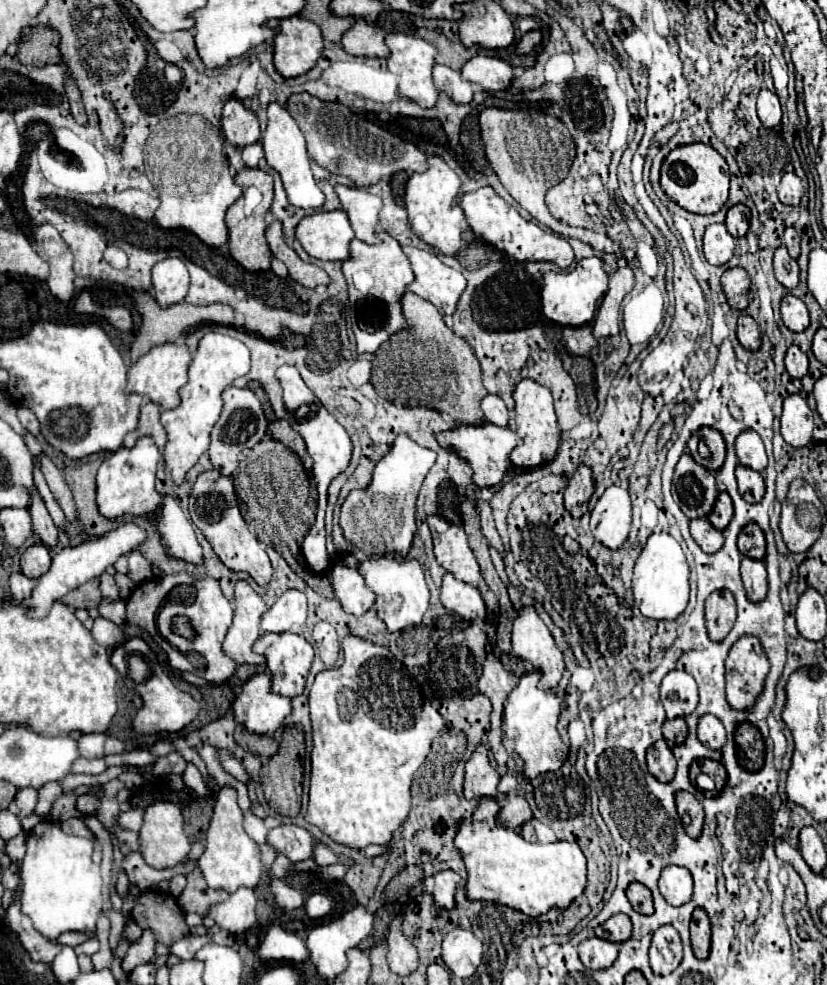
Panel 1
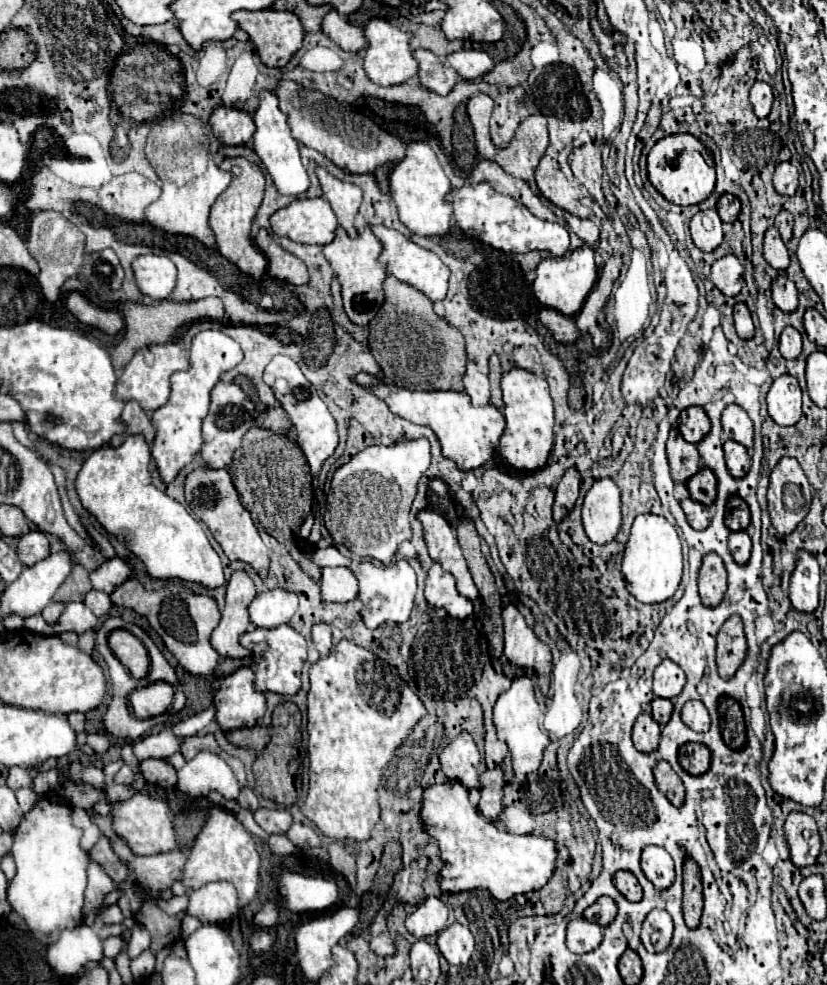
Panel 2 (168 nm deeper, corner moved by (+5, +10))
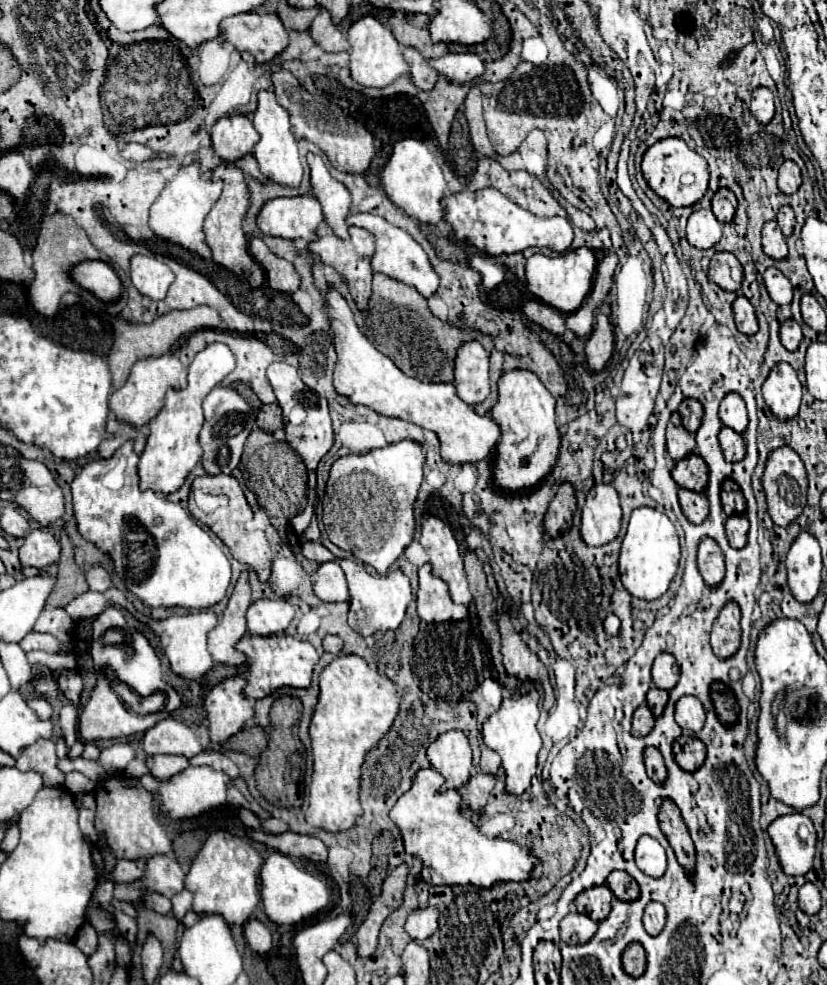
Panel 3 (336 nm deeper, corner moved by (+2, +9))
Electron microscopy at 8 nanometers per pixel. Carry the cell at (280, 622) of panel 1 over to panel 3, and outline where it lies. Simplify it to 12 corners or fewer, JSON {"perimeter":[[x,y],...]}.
{"perimeter":[[283,597],[257,599],[247,609],[253,635],[283,633],[295,609]]}

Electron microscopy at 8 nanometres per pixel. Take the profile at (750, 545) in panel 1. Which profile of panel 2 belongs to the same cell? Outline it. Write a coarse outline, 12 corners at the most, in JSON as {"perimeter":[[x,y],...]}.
{"perimeter":[[740,496],[726,504],[726,526],[746,530],[750,524],[748,504]]}

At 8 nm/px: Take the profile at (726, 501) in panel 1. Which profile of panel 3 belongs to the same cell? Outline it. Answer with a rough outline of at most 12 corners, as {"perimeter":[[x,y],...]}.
{"perimeter":[[691,453],[675,465],[673,479],[683,489],[703,493],[709,467]]}

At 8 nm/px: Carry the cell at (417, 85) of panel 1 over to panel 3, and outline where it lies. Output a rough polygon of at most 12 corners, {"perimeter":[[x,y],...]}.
{"perimeter":[[375,17],[351,25],[351,75],[389,87],[409,73],[403,47]]}

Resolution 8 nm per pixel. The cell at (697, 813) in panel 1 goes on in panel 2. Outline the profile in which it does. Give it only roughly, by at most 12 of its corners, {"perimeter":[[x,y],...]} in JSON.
{"perimeter":[[666,760],[654,766],[658,790],[674,804],[684,802],[684,786]]}

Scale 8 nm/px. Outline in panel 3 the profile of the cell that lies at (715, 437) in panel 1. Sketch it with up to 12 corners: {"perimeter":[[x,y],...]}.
{"perimeter":[[695,399],[679,405],[683,427],[695,433],[701,427],[703,407]]}

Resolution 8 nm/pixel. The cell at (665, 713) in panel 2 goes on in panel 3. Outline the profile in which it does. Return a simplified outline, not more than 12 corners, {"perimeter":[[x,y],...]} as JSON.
{"perimeter":[[651,689],[647,693],[647,705],[655,717],[663,715],[669,699],[667,691]]}

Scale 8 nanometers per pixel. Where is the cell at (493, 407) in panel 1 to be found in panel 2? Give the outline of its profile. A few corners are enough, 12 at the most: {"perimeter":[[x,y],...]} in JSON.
{"perimeter":[[466,364],[464,390],[474,406],[490,402],[488,376]]}

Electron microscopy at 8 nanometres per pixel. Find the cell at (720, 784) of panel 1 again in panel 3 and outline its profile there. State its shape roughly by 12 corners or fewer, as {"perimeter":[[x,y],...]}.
{"perimeter":[[681,735],[673,755],[681,769],[697,771],[707,749],[697,737]]}

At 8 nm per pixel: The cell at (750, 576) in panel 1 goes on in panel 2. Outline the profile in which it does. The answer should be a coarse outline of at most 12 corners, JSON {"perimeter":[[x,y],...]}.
{"perimeter":[[744,530],[730,532],[728,548],[738,564],[748,562],[752,550]]}

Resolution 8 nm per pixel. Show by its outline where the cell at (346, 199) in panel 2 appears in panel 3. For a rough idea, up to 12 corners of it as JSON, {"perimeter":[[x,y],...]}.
{"perimeter":[[307,155],[313,195],[333,233],[349,239],[351,193]]}

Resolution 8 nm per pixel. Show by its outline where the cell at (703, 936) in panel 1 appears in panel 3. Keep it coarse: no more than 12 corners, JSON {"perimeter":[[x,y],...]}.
{"perimeter":[[673,801],[659,811],[659,825],[677,861],[693,877],[695,847]]}

